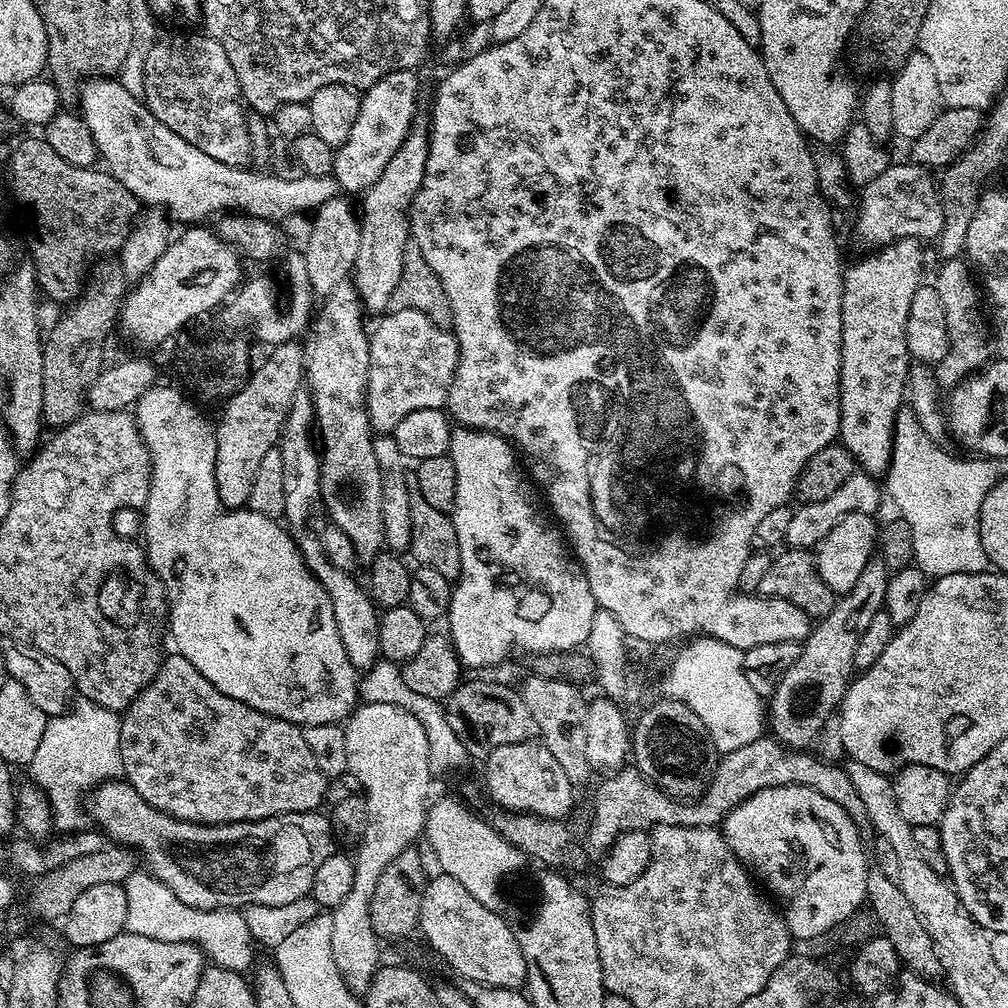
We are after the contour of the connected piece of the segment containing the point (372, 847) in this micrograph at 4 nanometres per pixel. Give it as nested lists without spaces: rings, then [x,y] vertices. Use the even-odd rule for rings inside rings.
[[[368,844],[368,848],[364,848],[364,856],[354,856],[360,862],[360,872],[353,870],[352,892],[346,894],[340,905],[331,909],[331,942],[334,946],[334,960],[341,978],[357,994],[367,992],[376,969],[382,964],[380,948],[376,945],[378,935],[371,924],[374,886],[378,886],[378,878],[382,878],[382,870],[386,870],[384,864],[390,866],[390,862],[394,862],[394,858],[398,858],[398,854],[402,854],[407,848],[409,847],[405,844]]]

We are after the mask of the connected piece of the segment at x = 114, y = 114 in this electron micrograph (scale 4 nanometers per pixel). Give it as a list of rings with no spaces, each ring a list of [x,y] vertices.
[[[88,78],[83,81],[82,87],[79,89],[78,97],[80,96],[80,108],[78,108],[79,115],[83,117],[86,126],[89,127],[90,134],[93,136],[93,142],[95,144],[99,159],[104,164],[103,167],[107,171],[112,173],[113,178],[118,182],[122,182],[122,186],[126,186],[126,190],[130,190],[130,194],[136,196],[137,201],[143,202],[146,205],[151,206],[156,210],[163,210],[173,221],[181,220],[181,225],[192,226],[200,220],[203,216],[208,216],[211,212],[219,213],[221,210],[239,210],[241,213],[247,214],[249,217],[259,218],[261,220],[269,220],[272,222],[280,222],[283,216],[292,216],[295,212],[308,212],[311,213],[313,210],[318,209],[326,203],[330,197],[337,195],[338,185],[332,176],[299,176],[293,180],[283,180],[277,176],[271,174],[254,174],[248,172],[243,176],[239,167],[223,164],[218,162],[218,158],[210,158],[210,154],[202,154],[202,150],[198,150],[196,146],[190,142],[186,142],[178,134],[174,134],[174,130],[170,130],[170,126],[166,126],[162,122],[158,122],[158,118],[154,118],[154,114],[148,108],[148,105],[144,103],[143,99],[135,97],[130,94],[129,91],[124,89],[124,86],[120,84],[119,79],[116,78]]]

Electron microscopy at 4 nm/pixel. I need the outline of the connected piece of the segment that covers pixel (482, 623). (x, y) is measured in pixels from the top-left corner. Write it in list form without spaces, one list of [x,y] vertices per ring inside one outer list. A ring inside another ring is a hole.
[[[456,426],[452,429],[452,437],[448,443],[447,455],[451,456],[454,462],[454,474],[458,478],[458,490],[454,490],[454,506],[450,513],[454,522],[454,530],[458,538],[458,550],[460,551],[460,579],[452,590],[452,601],[448,607],[446,617],[447,635],[452,641],[454,650],[458,654],[461,665],[468,668],[488,668],[491,664],[500,664],[508,656],[508,651],[515,644],[521,644],[528,652],[535,654],[566,654],[571,650],[584,646],[590,634],[590,628],[594,623],[595,612],[598,609],[594,594],[590,590],[590,582],[586,578],[579,560],[576,559],[565,533],[550,519],[549,513],[543,507],[532,501],[532,496],[528,493],[529,481],[526,479],[526,472],[520,469],[520,464],[516,461],[518,452],[515,447],[497,432],[490,432],[478,428],[465,428]]]

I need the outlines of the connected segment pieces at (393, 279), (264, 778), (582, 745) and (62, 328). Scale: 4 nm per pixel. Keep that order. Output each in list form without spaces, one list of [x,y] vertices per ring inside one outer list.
[[[417,119],[405,134],[403,142],[392,150],[390,162],[386,162],[378,182],[367,185],[363,193],[364,205],[358,208],[360,245],[356,255],[354,283],[365,313],[380,314],[392,304],[394,286],[402,274],[404,248],[410,242],[412,203],[424,181],[429,151],[428,124]]]
[[[171,655],[163,657],[158,674],[141,690],[138,698],[130,702],[128,709],[120,716],[120,766],[123,779],[131,784],[134,790],[138,790],[138,794],[142,794],[142,798],[158,811],[175,816],[178,820],[188,820],[205,826],[221,826],[220,824],[231,826],[234,822],[261,820],[287,812],[317,811],[325,803],[329,777],[324,776],[322,770],[318,770],[318,762],[314,762],[314,754],[310,754],[310,746],[306,746],[304,728],[298,724],[291,724],[289,720],[254,710],[222,694],[222,690],[218,690],[209,680],[202,678],[198,670],[194,670],[194,666],[185,656]]]
[[[531,674],[523,686],[520,686],[520,693],[530,714],[539,724],[541,739],[550,754],[558,761],[566,776],[570,778],[574,786],[591,777],[592,771],[587,761],[587,741],[585,730],[585,718],[588,716],[588,700],[577,689],[575,683],[562,678],[543,678]]]
[[[96,276],[67,305],[64,316],[56,320],[52,329],[47,329],[44,345],[44,389],[42,390],[42,417],[49,429],[64,428],[85,411],[88,383],[102,367],[100,352],[92,348],[104,340],[104,328],[115,325],[122,303],[122,291],[116,284],[107,284]]]

